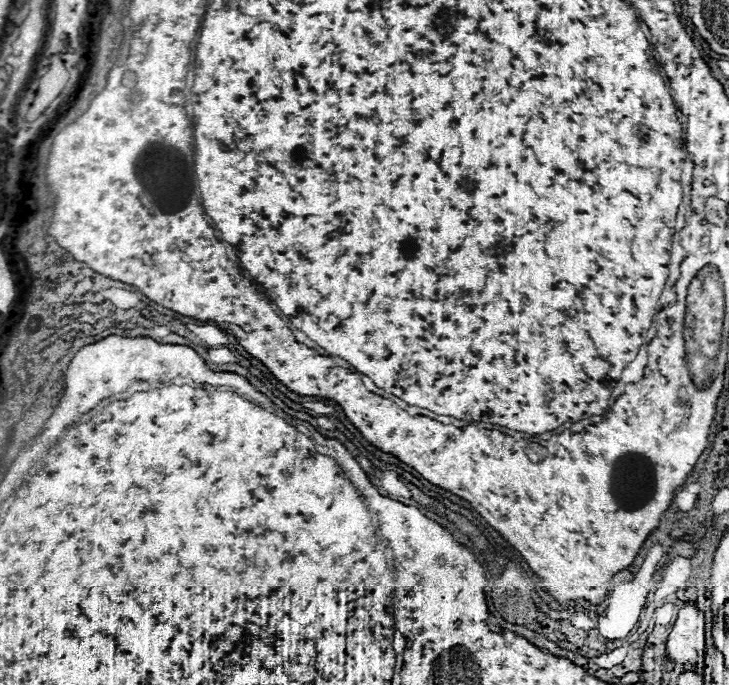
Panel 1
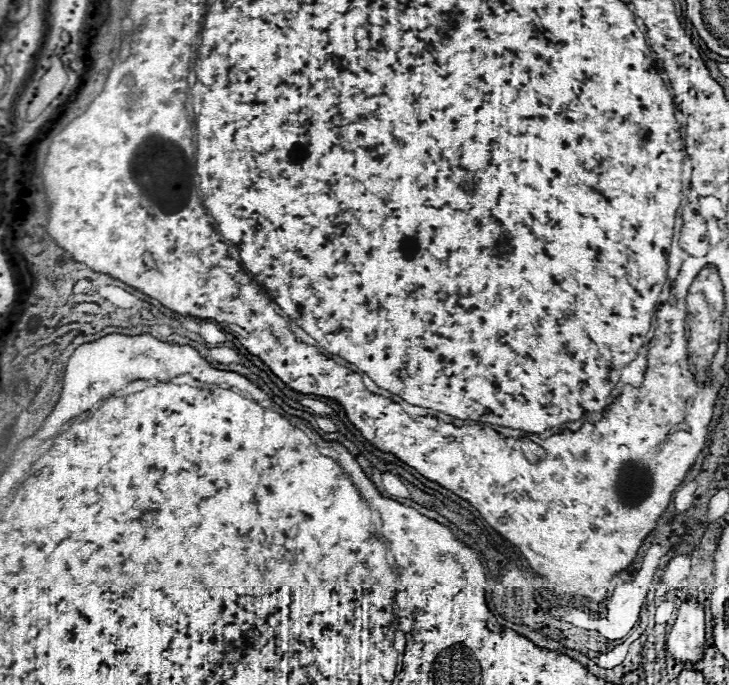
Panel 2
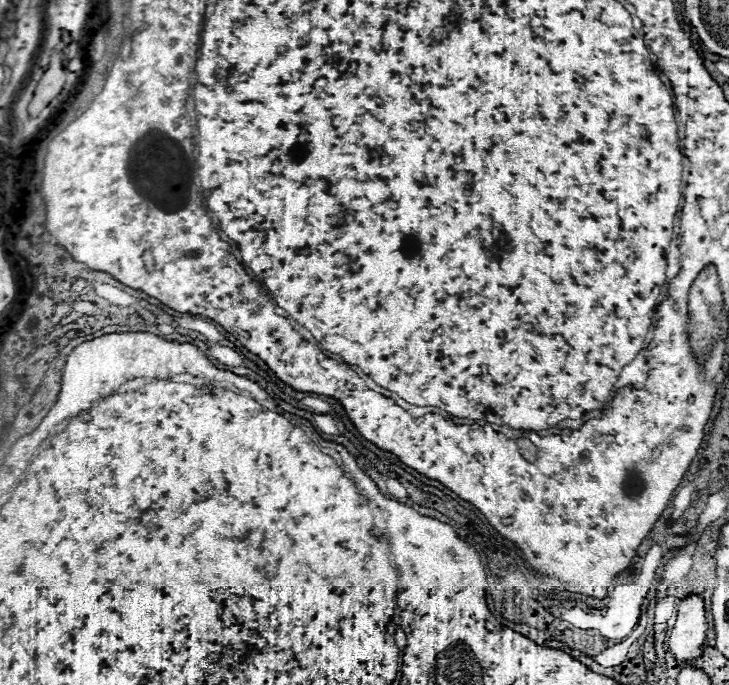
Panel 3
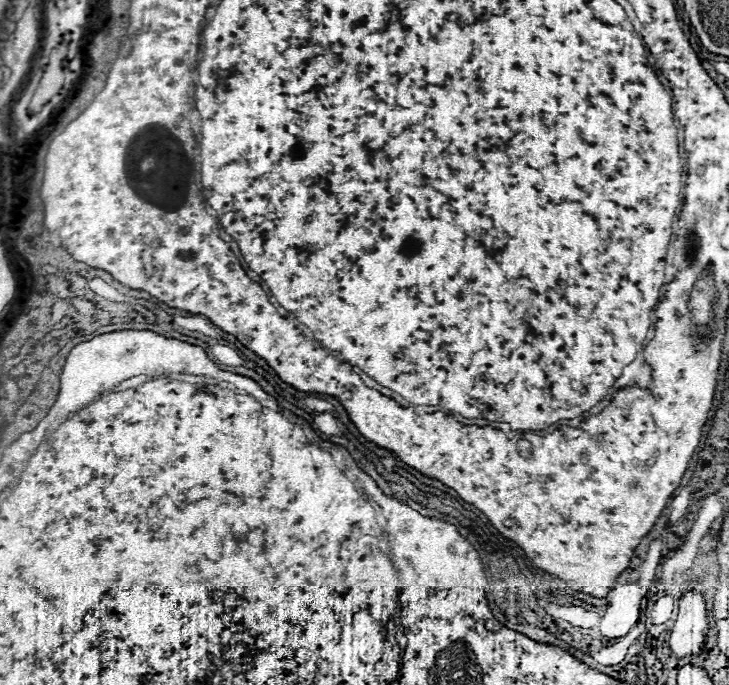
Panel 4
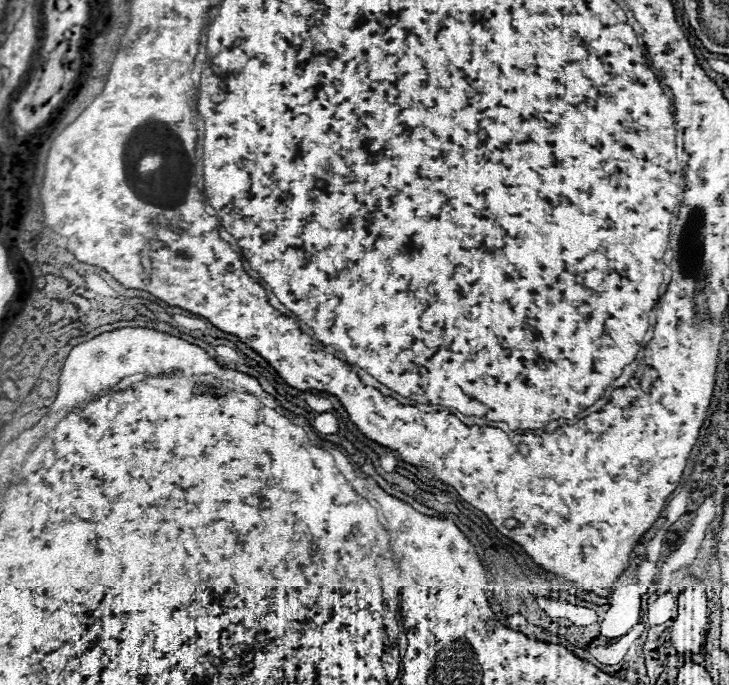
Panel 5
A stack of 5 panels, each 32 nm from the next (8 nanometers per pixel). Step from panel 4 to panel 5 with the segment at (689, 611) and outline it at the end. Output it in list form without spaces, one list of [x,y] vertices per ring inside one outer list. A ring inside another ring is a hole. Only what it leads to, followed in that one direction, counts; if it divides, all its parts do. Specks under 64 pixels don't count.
[[[688,580],[684,592],[678,598],[680,614],[672,628],[672,646],[678,654],[698,654],[706,642],[708,632],[708,600],[702,586],[696,580]]]

